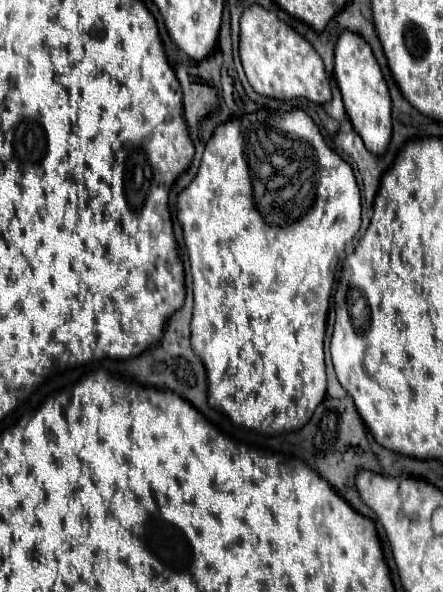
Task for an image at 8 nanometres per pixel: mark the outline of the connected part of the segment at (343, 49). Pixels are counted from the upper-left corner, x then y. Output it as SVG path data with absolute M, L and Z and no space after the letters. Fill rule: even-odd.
M343 30L337 40L335 78L337 78L341 96L343 96L347 116L349 116L355 132L363 138L365 146L373 154L383 154L387 150L387 144L391 138L391 98L389 98L387 84L383 80L381 68L377 66L377 60L373 56L373 52L369 50L369 44L355 32Z

